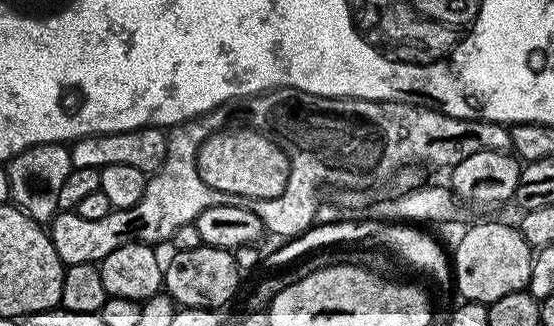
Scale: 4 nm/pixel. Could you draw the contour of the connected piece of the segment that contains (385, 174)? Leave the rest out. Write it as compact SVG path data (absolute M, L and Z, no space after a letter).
M271 89L268 93L259 93L252 97L244 99L237 99L228 105L220 105L211 111L207 111L198 117L192 117L186 121L180 121L178 125L172 126L168 130L167 136L169 142L167 143L167 159L163 163L163 167L158 169L156 173L149 177L147 187L143 191L143 199L139 199L139 203L135 203L135 207L127 207L126 209L112 209L107 215L103 215L103 219L83 219L83 215L79 215L76 211L61 211L53 217L51 224L48 226L47 232L49 238L53 240L55 251L59 255L62 266L68 267L71 265L78 265L79 263L87 263L88 265L97 265L107 255L111 255L111 251L115 251L115 247L123 247L127 243L139 243L140 245L152 245L154 247L160 246L160 241L165 243L172 242L175 231L179 231L179 227L184 225L191 225L196 222L197 217L203 212L207 211L207 207L212 205L232 205L235 197L223 191L213 190L203 183L197 170L197 152L200 147L210 136L218 132L222 127L228 126L228 121L232 119L233 113L242 122L245 127L259 127L260 132L268 135L284 149L290 161L290 179L287 180L287 187L284 188L281 195L276 195L274 198L255 198L248 202L247 208L255 215L259 215L264 232L266 234L274 233L275 236L281 237L277 239L292 239L297 237L300 233L306 233L308 229L312 229L317 217L317 204L321 201L321 188L324 185L334 185L337 191L366 191L372 185L377 185L380 181L396 178L397 172L406 167L417 167L421 165L446 165L452 167L463 163L463 159L471 159L471 155L475 155L484 149L500 149L502 151L512 150L511 135L509 129L504 125L499 125L495 121L476 121L475 119L459 119L452 117L446 113L440 113L438 109L430 109L427 105L408 105L402 101L364 101L363 99L355 99L354 97L324 97L323 95L311 95L307 91L299 91L298 89Z

